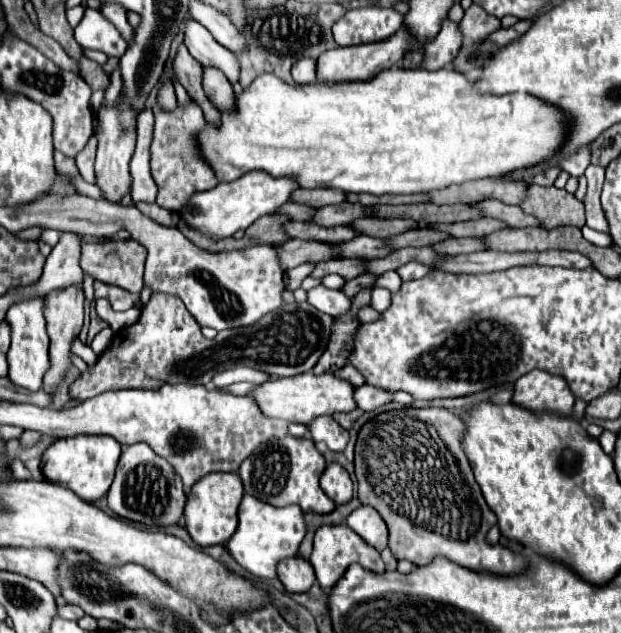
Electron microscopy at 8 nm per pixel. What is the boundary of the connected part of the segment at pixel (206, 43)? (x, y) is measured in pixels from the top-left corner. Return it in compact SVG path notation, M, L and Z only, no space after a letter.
M195 19L185 21L185 47L199 63L219 67L231 83L235 83L239 79L237 57L231 51L227 51L223 45L219 45L211 37L211 33Z

